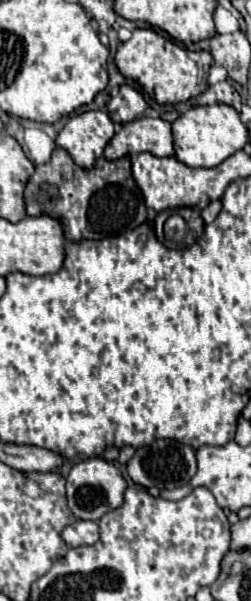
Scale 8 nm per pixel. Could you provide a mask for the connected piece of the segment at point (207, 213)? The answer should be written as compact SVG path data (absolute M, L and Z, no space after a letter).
M217 200L217 202L211 202L207 208L203 208L203 210L201 210L201 218L205 220L205 224L211 224L211 222L217 218L219 210L221 210L221 202L219 202L219 200Z

